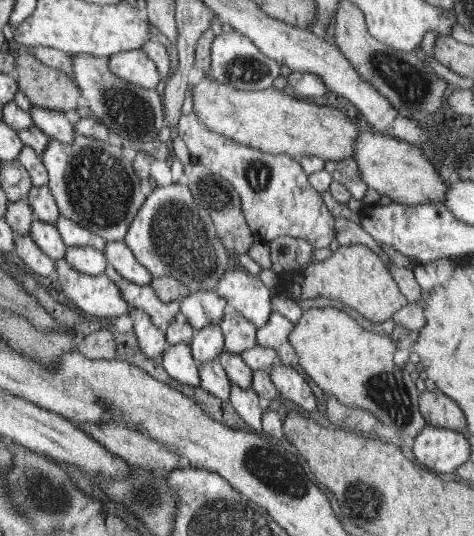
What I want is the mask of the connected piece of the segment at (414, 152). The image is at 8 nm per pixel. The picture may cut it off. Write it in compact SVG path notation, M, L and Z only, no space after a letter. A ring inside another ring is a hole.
M374 130L359 132L353 159L358 164L358 170L367 186L374 188L381 196L388 196L394 203L405 205L444 203L449 185L438 173L438 167L426 157L416 144Z

